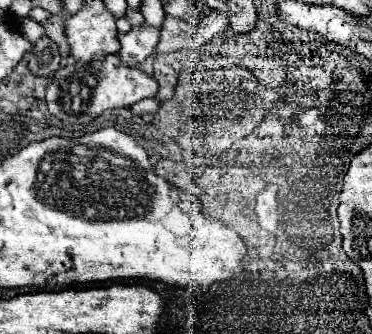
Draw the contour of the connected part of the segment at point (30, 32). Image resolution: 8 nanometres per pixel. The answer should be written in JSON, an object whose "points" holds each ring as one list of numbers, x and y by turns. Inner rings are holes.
{"points":[[28,16,20,20,20,26,22,26,22,36,24,36,24,38,28,38,32,44,36,44,40,38,44,38,44,36,46,36,44,26,42,26,40,22,36,22,36,20,32,20,32,18,28,18]]}

